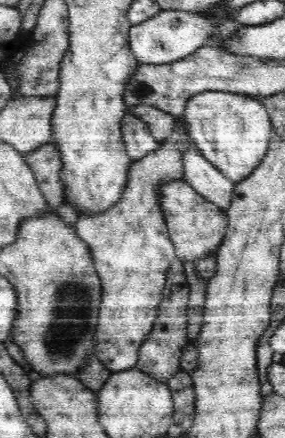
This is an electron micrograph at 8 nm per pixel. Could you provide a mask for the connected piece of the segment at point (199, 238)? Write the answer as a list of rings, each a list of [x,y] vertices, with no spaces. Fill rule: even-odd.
[[[177,181],[161,189],[161,207],[179,260],[197,263],[217,253],[228,228],[228,217],[219,206],[197,193],[186,181]]]

